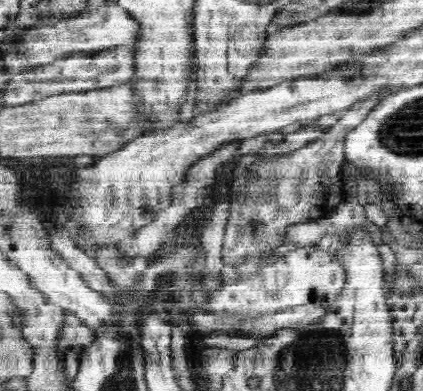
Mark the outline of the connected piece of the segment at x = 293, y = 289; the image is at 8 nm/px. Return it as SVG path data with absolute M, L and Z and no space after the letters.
M316 240L313 244L295 246L293 251L279 256L275 263L258 268L254 273L243 275L235 283L225 284L215 293L211 293L207 300L209 303L200 308L207 309L209 313L228 311L257 315L305 303L321 303L327 307L339 299L348 282L349 274L341 263L340 253L335 250L320 249Z

